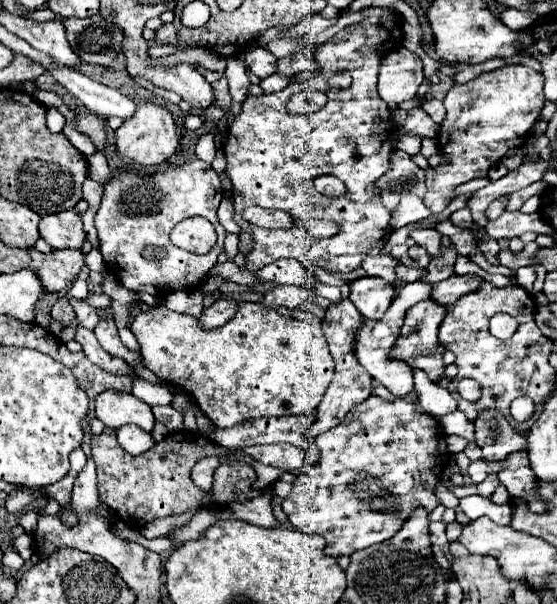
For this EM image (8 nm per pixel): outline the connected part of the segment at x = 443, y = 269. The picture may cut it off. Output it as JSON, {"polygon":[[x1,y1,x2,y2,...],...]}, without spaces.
{"polygon":[[451,244,449,248,445,248,441,254,431,256,431,262,427,266,427,276,423,280,427,282,441,282,449,276,453,276,453,268,455,268,455,258,457,258,457,250]]}

